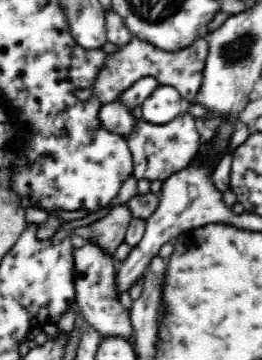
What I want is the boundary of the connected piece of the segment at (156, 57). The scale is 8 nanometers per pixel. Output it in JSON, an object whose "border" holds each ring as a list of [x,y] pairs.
{"border":[[[133,36],[131,41],[121,49],[105,54],[103,67],[99,69],[93,85],[85,89],[78,89],[75,91],[75,95],[81,101],[95,98],[102,104],[111,103],[119,99],[120,94],[125,89],[129,89],[129,85],[133,85],[141,77],[151,76],[161,85],[174,87],[182,98],[191,101],[195,97],[195,93],[199,91],[199,87],[201,87],[205,57],[207,57],[206,38],[195,40],[185,49],[167,52]]]}

